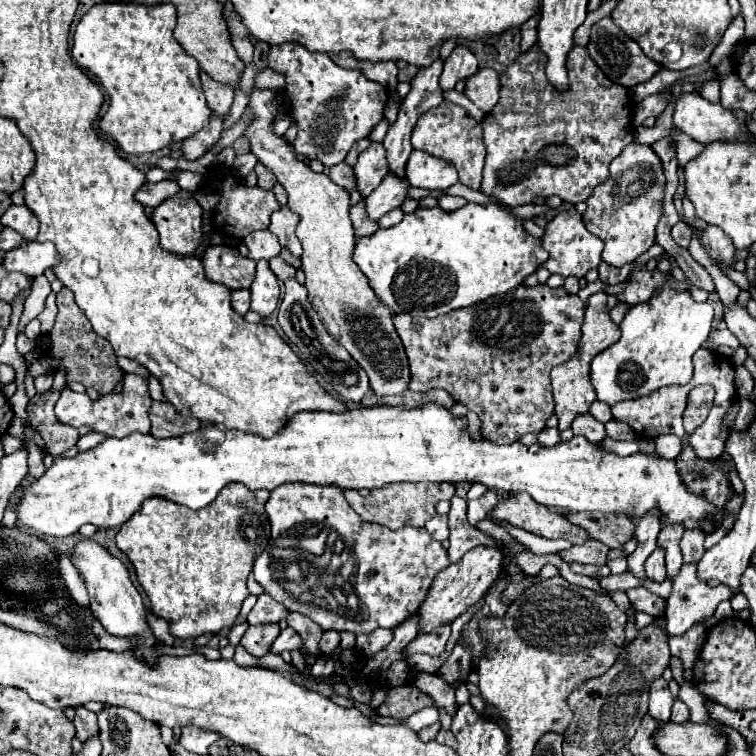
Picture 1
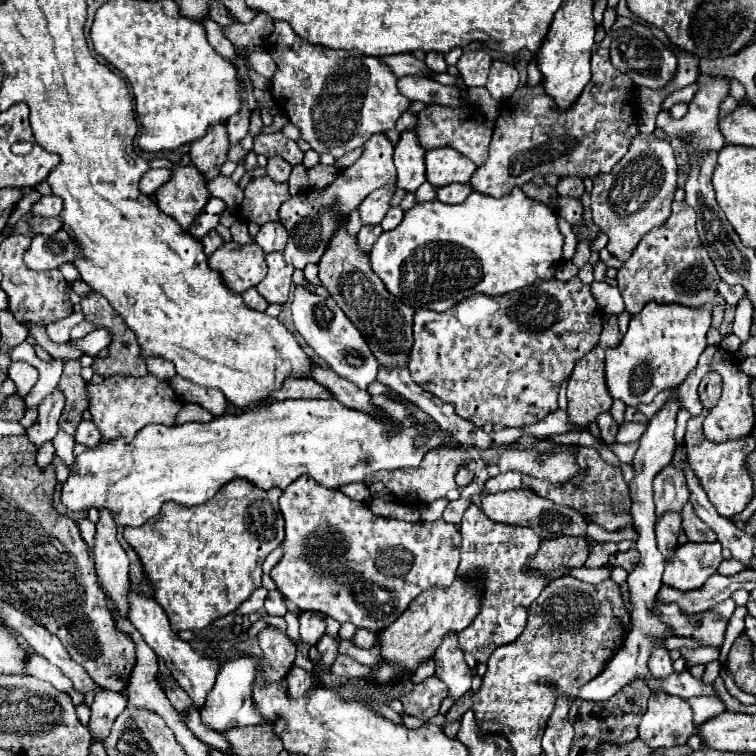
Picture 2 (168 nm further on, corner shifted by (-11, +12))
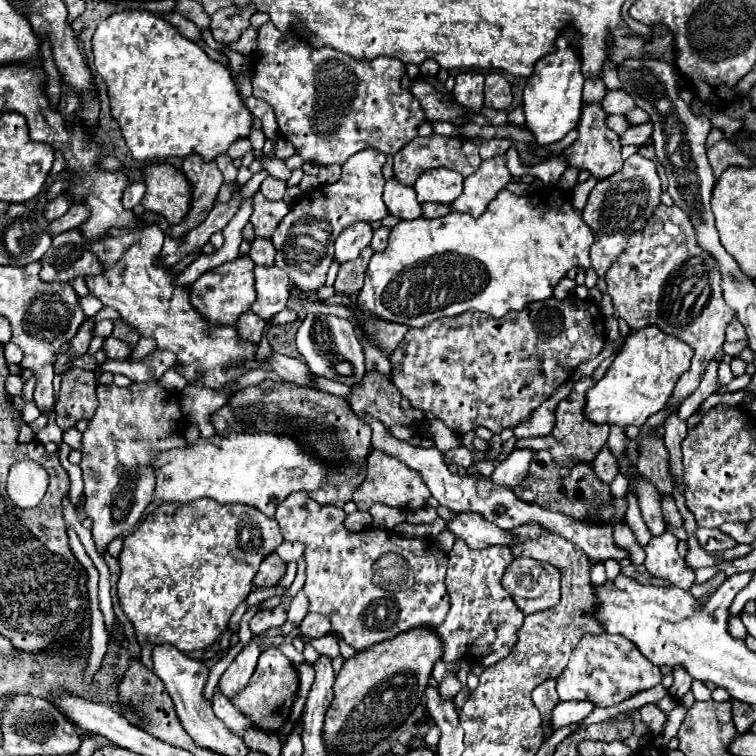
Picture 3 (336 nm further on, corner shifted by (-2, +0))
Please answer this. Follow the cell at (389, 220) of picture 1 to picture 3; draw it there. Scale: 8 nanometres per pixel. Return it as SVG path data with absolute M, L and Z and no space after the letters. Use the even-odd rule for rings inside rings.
M381 226L379 230L375 230L375 232L373 232L373 240L371 240L371 248L373 248L375 252L383 250L383 248L387 246L387 236L389 236L389 228Z

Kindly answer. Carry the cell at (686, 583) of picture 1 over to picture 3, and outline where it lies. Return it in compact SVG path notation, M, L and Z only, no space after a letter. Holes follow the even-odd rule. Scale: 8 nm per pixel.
M669 530L663 536L651 538L645 546L645 568L653 578L661 578L669 586L689 592L695 584L695 570L677 554L673 544L677 544L677 538Z

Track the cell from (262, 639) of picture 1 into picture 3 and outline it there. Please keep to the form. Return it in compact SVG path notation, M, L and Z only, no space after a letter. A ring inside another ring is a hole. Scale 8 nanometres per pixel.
M269 646L261 652L255 674L251 676L247 688L239 694L239 700L233 700L233 704L253 722L253 726L273 732L287 720L289 704L293 704L295 700L297 686L299 686L299 676L295 666L275 646Z

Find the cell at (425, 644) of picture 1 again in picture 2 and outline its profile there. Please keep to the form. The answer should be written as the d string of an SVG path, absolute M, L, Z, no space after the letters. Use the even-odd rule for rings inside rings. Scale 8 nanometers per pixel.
M452 632L444 636L440 648L436 650L436 678L448 686L448 698L452 700L458 700L470 690L472 670L464 662L456 634Z

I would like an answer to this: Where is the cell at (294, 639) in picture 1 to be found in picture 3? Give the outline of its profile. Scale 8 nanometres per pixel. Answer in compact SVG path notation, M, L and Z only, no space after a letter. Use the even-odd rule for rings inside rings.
M307 614L299 624L303 638L321 638L329 634L329 620L323 614Z

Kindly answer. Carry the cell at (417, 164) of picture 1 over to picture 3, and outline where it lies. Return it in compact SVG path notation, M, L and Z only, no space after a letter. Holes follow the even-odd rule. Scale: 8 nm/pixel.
M435 168L423 172L415 182L417 200L451 204L463 190L463 176L449 168Z

